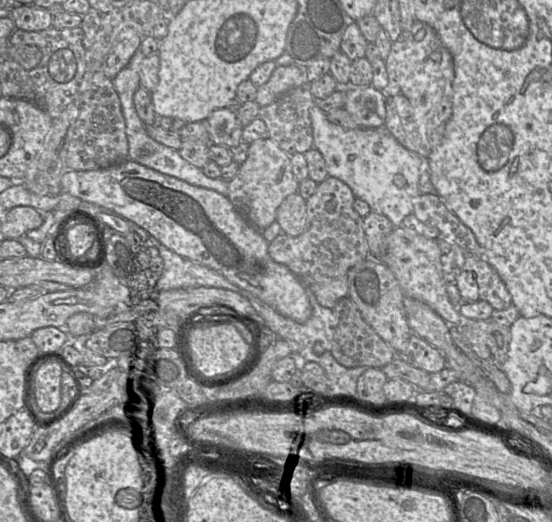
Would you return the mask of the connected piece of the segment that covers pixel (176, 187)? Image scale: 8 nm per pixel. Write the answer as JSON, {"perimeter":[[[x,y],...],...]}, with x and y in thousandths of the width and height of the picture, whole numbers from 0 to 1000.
{"perimeter":[[[239,307],[165,328],[120,326],[111,362],[152,387],[203,402],[266,441],[322,489],[400,523],[514,605],[553,619],[567,600],[560,563],[516,510],[491,496],[487,464],[393,366],[293,333]]]}

